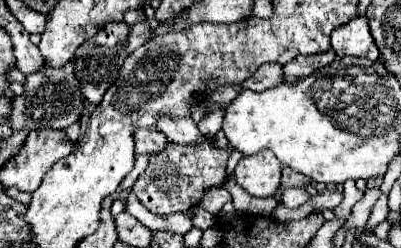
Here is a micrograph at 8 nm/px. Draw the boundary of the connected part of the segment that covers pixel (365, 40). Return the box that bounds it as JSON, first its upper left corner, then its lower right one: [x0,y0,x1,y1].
[331,16,379,60]

